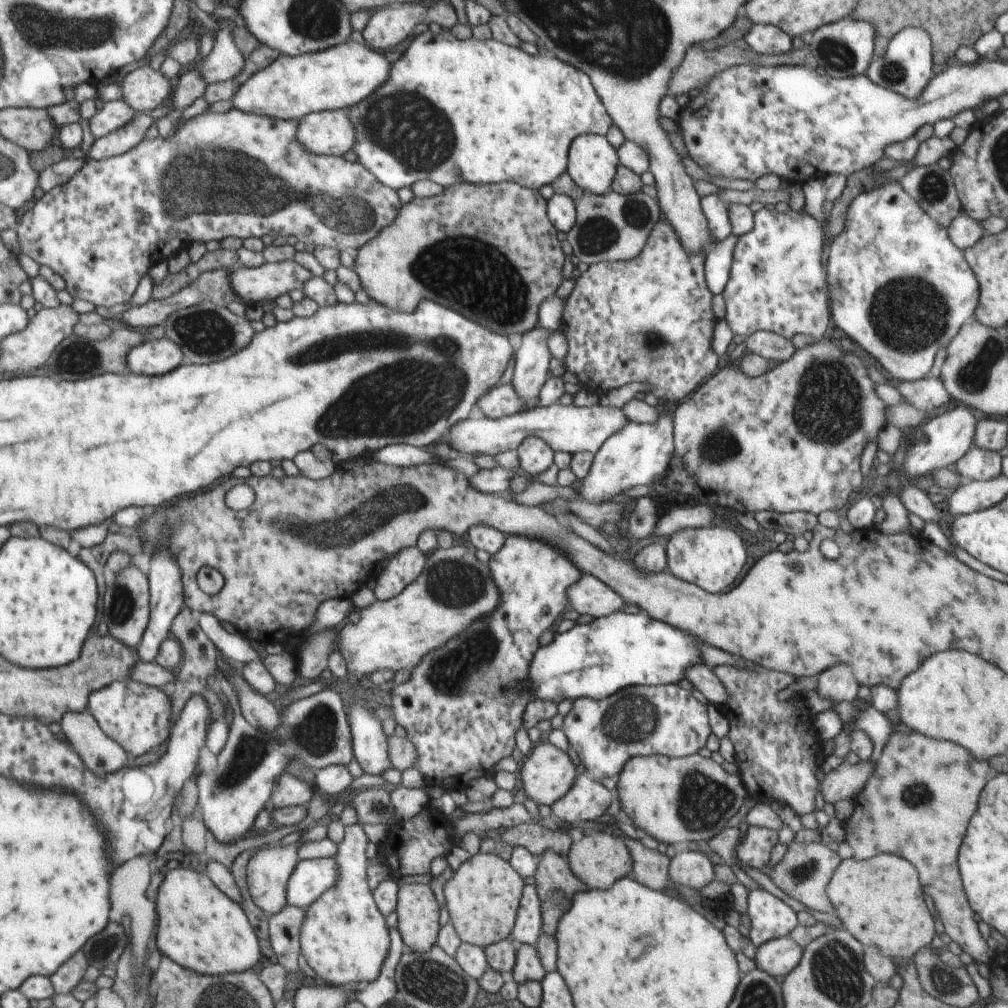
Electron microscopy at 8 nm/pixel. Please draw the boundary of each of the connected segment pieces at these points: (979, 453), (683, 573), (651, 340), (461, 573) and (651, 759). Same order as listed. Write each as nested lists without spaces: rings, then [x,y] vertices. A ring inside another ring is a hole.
[[[972,445],[956,464],[956,472],[965,481],[987,481],[997,477],[1002,470],[999,452],[984,450]]]
[[[715,522],[709,527],[675,532],[665,539],[668,572],[683,581],[694,583],[707,593],[718,594],[732,586],[746,564],[746,548],[742,539]]]
[[[662,217],[662,218],[660,218],[660,220],[659,220],[659,221],[658,221],[658,222],[657,222],[657,223],[656,223],[656,224],[655,224],[655,225],[654,225],[654,228],[653,228],[653,229],[652,229],[652,232],[651,232],[651,233],[650,233],[650,236],[649,236],[649,237],[648,237],[648,240],[647,240],[647,241],[646,241],[646,244],[645,244],[645,245],[644,245],[644,248],[643,248],[643,249],[642,249],[642,250],[641,250],[641,251],[640,251],[640,254],[639,254],[639,255],[638,255],[638,256],[637,256],[637,257],[636,257],[636,258],[633,258],[633,259],[628,259],[628,260],[627,260],[627,261],[618,261],[618,262],[599,262],[599,263],[596,263],[596,264],[593,264],[593,265],[589,265],[589,267],[588,267],[588,270],[586,270],[586,271],[585,271],[585,272],[583,272],[583,273],[582,273],[582,274],[581,274],[581,275],[580,275],[580,276],[579,276],[579,277],[578,277],[578,278],[577,278],[577,279],[576,279],[576,281],[575,281],[575,284],[574,284],[574,288],[573,288],[573,290],[572,290],[572,292],[571,292],[571,293],[570,293],[570,295],[569,295],[569,297],[568,297],[568,298],[567,298],[567,300],[570,300],[570,308],[572,308],[572,312],[570,312],[570,308],[568,308],[568,305],[567,305],[567,304],[566,304],[566,302],[565,302],[565,309],[564,309],[564,310],[563,310],[563,324],[562,324],[562,328],[561,328],[561,331],[562,331],[562,333],[563,333],[563,334],[564,334],[564,335],[565,335],[565,337],[566,337],[566,338],[567,338],[567,343],[568,343],[568,344],[569,344],[569,349],[568,349],[568,354],[567,354],[567,356],[566,356],[566,357],[565,357],[565,360],[564,360],[564,365],[565,365],[565,366],[566,366],[566,368],[567,368],[567,369],[568,369],[568,370],[570,370],[570,372],[572,372],[572,373],[574,373],[574,374],[575,374],[575,375],[576,375],[576,376],[577,376],[577,378],[578,378],[578,380],[579,380],[579,385],[580,385],[580,390],[587,390],[587,391],[591,391],[591,392],[592,392],[592,394],[597,394],[597,395],[599,395],[599,396],[602,396],[602,395],[604,395],[604,394],[608,394],[608,391],[609,391],[609,390],[620,390],[620,386],[624,386],[624,384],[630,384],[630,383],[631,383],[631,382],[648,382],[648,383],[650,383],[650,384],[652,384],[652,388],[653,388],[653,390],[652,390],[652,392],[650,392],[650,393],[652,393],[652,394],[653,394],[653,395],[654,395],[654,396],[656,396],[656,398],[658,398],[658,399],[660,399],[660,400],[661,400],[661,401],[664,401],[664,402],[684,402],[684,401],[685,401],[685,400],[686,400],[686,399],[687,399],[687,398],[688,398],[688,397],[689,397],[689,396],[690,396],[690,395],[691,395],[691,394],[692,394],[692,393],[693,393],[693,392],[694,392],[694,391],[695,391],[695,390],[696,390],[696,389],[697,389],[697,388],[698,388],[698,387],[699,387],[699,386],[700,386],[700,385],[701,385],[701,384],[702,384],[702,383],[703,383],[703,382],[704,382],[704,381],[706,381],[706,380],[707,380],[707,378],[708,378],[708,377],[711,377],[711,376],[712,376],[712,375],[713,375],[713,374],[714,374],[714,373],[715,373],[715,372],[716,372],[716,368],[718,368],[718,358],[719,358],[719,356],[718,356],[718,355],[717,355],[717,354],[716,354],[716,352],[714,352],[714,349],[713,349],[713,348],[712,348],[712,343],[711,343],[711,342],[712,342],[712,339],[713,339],[713,334],[714,334],[714,331],[715,331],[715,324],[716,324],[716,323],[717,323],[717,321],[718,321],[718,318],[717,318],[717,317],[716,317],[716,316],[715,316],[715,315],[714,315],[714,311],[712,311],[712,297],[713,297],[713,294],[712,294],[712,291],[711,291],[711,290],[710,290],[710,289],[709,289],[709,288],[708,288],[708,285],[707,285],[707,284],[706,284],[706,281],[705,281],[705,256],[706,256],[706,254],[704,254],[704,253],[694,253],[694,254],[693,254],[693,256],[694,256],[694,257],[691,257],[691,256],[690,256],[690,255],[689,255],[689,254],[688,254],[688,253],[685,253],[685,250],[684,250],[684,247],[683,247],[683,246],[682,246],[682,245],[681,245],[681,240],[680,240],[680,239],[679,239],[679,238],[678,238],[678,237],[677,237],[677,234],[676,234],[676,231],[675,231],[675,230],[674,230],[674,229],[673,229],[673,226],[672,226],[672,225],[670,225],[670,224],[669,224],[669,222],[668,222],[668,221],[667,221],[667,220],[666,220],[666,218],[663,218],[663,217]],[[568,312],[570,312],[570,314],[572,314],[572,318],[574,318],[574,312],[584,312],[584,314],[588,314],[588,316],[590,316],[590,318],[592,318],[592,322],[574,322],[574,320],[568,320]]]
[[[452,545],[447,549],[437,548],[426,557],[422,574],[412,584],[398,596],[387,601],[376,600],[368,608],[360,610],[358,623],[350,623],[338,633],[335,648],[344,655],[347,670],[354,681],[361,682],[365,676],[367,678],[371,672],[377,670],[398,672],[398,670],[414,669],[424,658],[424,654],[440,648],[444,642],[464,632],[470,622],[488,616],[500,606],[501,594],[492,579],[490,567],[480,562],[470,548],[461,545]]]
[[[699,753],[687,757],[664,755],[632,757],[623,766],[616,784],[626,818],[659,844],[707,842],[726,828],[748,796],[740,775],[726,772],[714,760]]]

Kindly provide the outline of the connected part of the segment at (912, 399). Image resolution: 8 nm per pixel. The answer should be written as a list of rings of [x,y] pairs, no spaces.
[[[926,376],[917,381],[899,381],[896,386],[905,402],[928,412],[943,406],[946,408],[951,398],[938,377]]]

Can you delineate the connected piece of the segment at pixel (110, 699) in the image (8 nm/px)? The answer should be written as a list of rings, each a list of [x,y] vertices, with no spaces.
[[[134,679],[114,681],[99,691],[92,693],[87,703],[86,711],[96,719],[102,732],[112,740],[115,740],[131,757],[142,756],[152,749],[158,749],[160,745],[164,745],[170,740],[174,707],[167,690],[153,687]]]

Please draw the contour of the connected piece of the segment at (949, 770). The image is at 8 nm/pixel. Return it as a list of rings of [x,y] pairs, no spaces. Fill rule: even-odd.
[[[894,731],[886,743],[882,755],[876,762],[876,768],[871,779],[866,783],[864,790],[855,798],[855,808],[852,816],[844,823],[843,841],[850,846],[852,858],[870,859],[882,853],[900,854],[908,862],[912,862],[920,874],[920,884],[935,906],[944,925],[945,932],[954,940],[963,951],[978,960],[980,963],[992,964],[994,950],[986,945],[986,940],[978,931],[978,918],[973,908],[968,904],[958,868],[956,856],[958,848],[964,840],[966,828],[970,818],[976,812],[976,802],[980,793],[990,778],[989,761],[981,761],[962,746],[956,746],[950,741],[941,741],[934,737],[925,737],[923,734]]]

